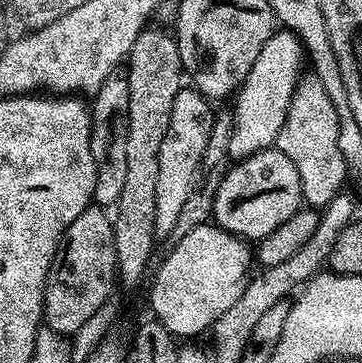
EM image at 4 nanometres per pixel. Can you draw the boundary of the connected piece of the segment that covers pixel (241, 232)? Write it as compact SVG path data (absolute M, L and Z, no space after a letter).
M276 147L263 148L261 152L233 163L224 173L213 202L212 216L219 227L245 242L258 242L266 234L278 230L290 214L302 206L300 179L294 162Z

